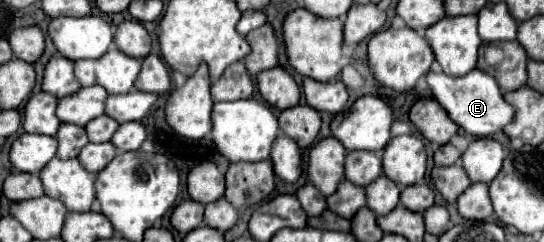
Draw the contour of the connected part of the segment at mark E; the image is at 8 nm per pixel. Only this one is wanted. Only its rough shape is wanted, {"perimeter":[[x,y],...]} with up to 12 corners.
{"perimeter":[[428,72],[436,102],[468,134],[500,132],[514,118],[496,80]]}

